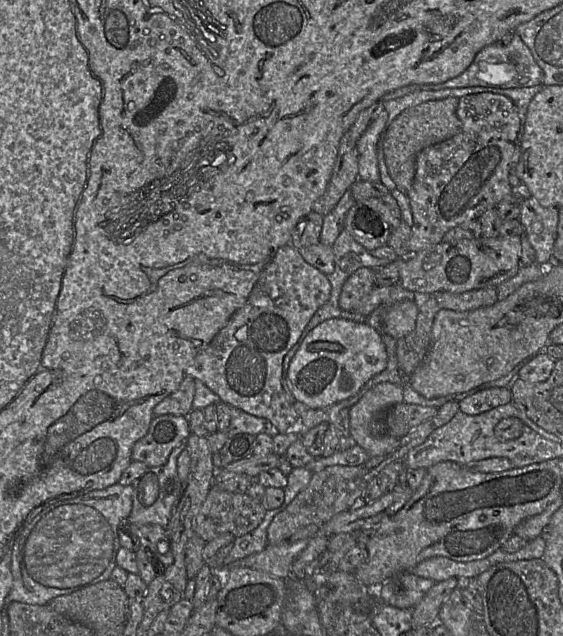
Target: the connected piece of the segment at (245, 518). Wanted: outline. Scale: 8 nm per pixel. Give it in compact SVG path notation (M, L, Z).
M213 484L196 515L194 532L205 542L225 533L231 533L235 537L242 536L254 530L263 521L266 511L261 501L254 500L247 493L225 491Z

